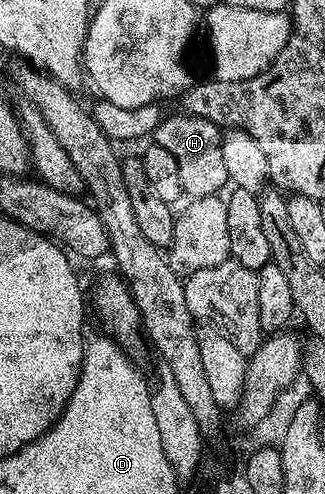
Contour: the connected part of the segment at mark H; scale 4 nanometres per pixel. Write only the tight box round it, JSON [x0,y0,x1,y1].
[153,112,228,199]

